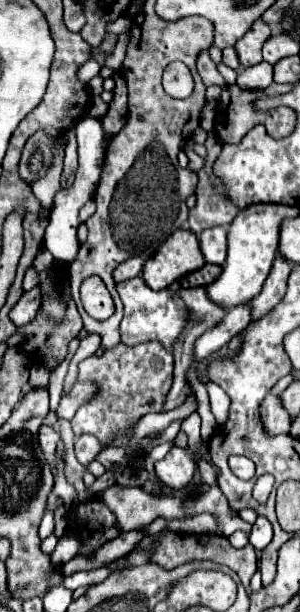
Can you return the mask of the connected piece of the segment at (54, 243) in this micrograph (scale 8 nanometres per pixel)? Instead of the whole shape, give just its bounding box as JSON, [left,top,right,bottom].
[44,117,106,261]

